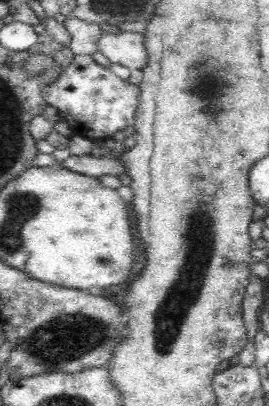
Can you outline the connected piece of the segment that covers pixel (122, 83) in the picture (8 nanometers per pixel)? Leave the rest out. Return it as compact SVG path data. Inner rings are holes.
M92 55L74 56L62 73L50 84L42 88L42 97L48 106L53 106L63 122L68 134L80 135L94 141L106 141L116 132L122 132L135 121L135 110L139 103L141 88L126 79L114 75L108 67L96 62Z

